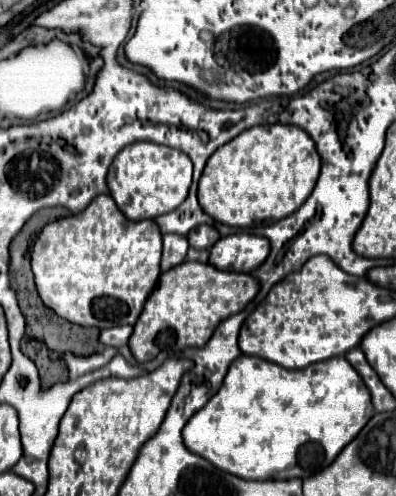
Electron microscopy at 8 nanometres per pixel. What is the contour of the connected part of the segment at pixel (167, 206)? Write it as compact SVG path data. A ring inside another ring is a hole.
M139 141L125 147L111 163L107 173L107 185L117 207L131 221L155 219L163 213L177 209L189 191L193 163L191 159L173 147L157 145L151 141Z

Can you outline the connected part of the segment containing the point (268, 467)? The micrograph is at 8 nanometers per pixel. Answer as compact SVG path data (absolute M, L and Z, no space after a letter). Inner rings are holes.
M241 355L231 363L219 391L183 427L183 443L189 451L201 455L217 469L243 479L305 479L331 465L343 445L357 437L371 415L369 389L363 385L359 373L347 365L345 357L333 357L291 371L269 363L267 359Z

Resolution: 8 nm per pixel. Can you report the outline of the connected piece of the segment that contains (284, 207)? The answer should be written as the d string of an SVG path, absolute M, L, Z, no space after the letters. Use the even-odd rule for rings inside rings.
M257 125L221 145L207 161L197 199L215 221L231 227L251 227L255 221L283 219L311 195L321 169L313 139L293 125Z

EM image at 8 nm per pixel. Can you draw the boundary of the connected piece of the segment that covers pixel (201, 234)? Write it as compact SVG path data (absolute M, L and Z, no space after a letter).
M199 225L191 233L187 233L187 241L195 249L211 249L211 245L215 245L217 239L219 239L219 233L211 225Z

